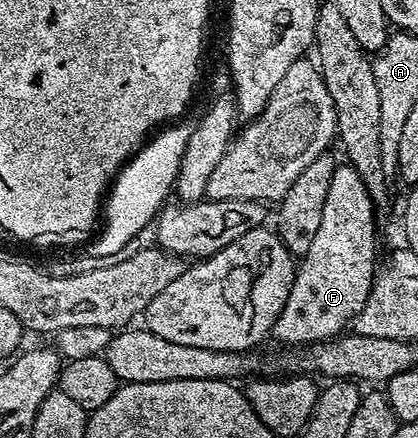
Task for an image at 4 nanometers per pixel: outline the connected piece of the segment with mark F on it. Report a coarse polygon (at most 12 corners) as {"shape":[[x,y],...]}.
{"shape":[[335,164],[278,317],[286,347],[329,341],[374,285],[364,179]]}

